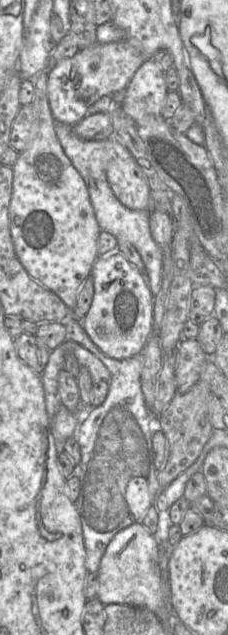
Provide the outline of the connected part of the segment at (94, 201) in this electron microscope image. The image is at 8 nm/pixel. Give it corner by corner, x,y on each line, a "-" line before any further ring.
54,121
54,128
64,153
86,184
95,218
101,231
112,234
117,240
126,240
136,248
145,267
144,274
148,286
152,295
156,296
161,287
162,250
151,235
149,211
126,208
115,197
106,177
106,168
112,156
113,144
118,142
113,138
105,140
83,140
75,135
73,126
58,121

